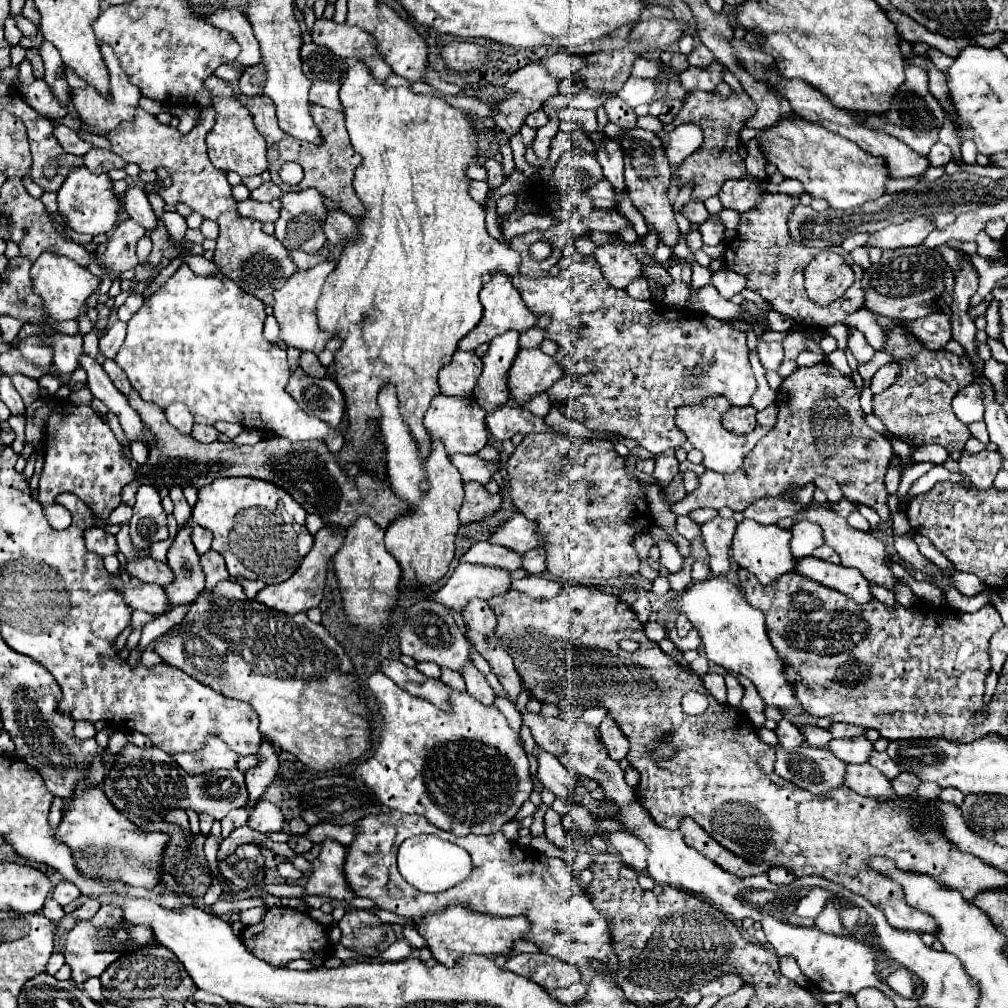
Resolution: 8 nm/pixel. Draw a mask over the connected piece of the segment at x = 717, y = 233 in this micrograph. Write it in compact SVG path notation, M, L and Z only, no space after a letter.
M707 220L703 224L697 226L697 230L701 232L701 238L707 246L717 246L721 244L723 240L723 234L725 234L725 226L719 222L719 220Z

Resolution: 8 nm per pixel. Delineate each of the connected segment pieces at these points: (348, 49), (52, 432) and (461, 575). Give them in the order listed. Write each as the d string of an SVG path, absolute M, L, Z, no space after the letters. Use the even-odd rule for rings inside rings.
M317 20L311 32L311 40L319 46L327 46L333 54L343 58L359 58L363 60L375 74L379 82L389 76L391 68L384 58L377 52L377 44L363 28L337 24L333 20Z
M65 402L65 408L55 406L51 410L51 414L45 422L45 468L41 472L39 490L37 490L37 500L43 504L47 520L53 518L53 516L49 516L51 506L53 506L53 498L61 492L75 494L77 498L81 498L93 510L93 516L97 516L101 520L107 520L109 514L121 504L123 486L129 484L135 478L135 475L136 472L129 466L129 462L123 460L121 446L115 440L111 428L91 406L75 406L71 402Z
M459 564L455 572L449 576L447 584L431 594L431 598L443 604L449 610L461 614L463 606L473 598L489 600L497 594L509 590L511 578L507 570L489 568L489 566L475 566L475 564Z

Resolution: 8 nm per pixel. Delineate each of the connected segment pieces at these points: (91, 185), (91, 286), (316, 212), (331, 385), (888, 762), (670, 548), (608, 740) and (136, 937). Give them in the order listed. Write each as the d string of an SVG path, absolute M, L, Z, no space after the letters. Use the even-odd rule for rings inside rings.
M77 166L75 170L71 170L57 192L57 202L67 226L71 226L75 232L97 236L109 232L117 222L119 202L111 190L111 180L107 178L107 174L93 174L91 170L87 170L87 166Z
M45 250L35 262L33 262L33 268L31 268L31 280L33 280L33 288L35 288L35 294L39 294L45 302L45 308L47 308L47 314L53 318L53 320L75 320L79 310L81 310L81 304L89 298L89 294L93 294L93 290L101 284L101 278L93 276L87 268L79 266L75 260L71 258L63 258L51 250Z
M303 190L303 192L287 192L281 196L283 208L281 208L281 216L275 222L275 238L287 248L287 250L303 250L307 254L315 254L317 250L321 250L327 242L325 234L323 234L323 226L325 226L325 216L329 212L323 194L319 194L319 190Z
M297 368L289 378L287 392L307 414L315 414L327 424L339 426L345 412L345 398L333 380L311 378Z
M873 750L871 752L871 758L869 758L869 764L871 766L875 766L885 778L889 778L889 780L893 780L901 770L899 770L899 766L895 766L895 762L885 754L885 752L877 752L877 750Z
M663 538L663 540L657 540L655 544L661 550L661 564L669 572L679 572L681 570L681 564L683 564L683 558L679 556L677 546L673 544L673 540L671 538Z
M605 716L605 720L599 726L599 732L603 736L603 742L615 760L623 760L629 752L629 738L621 732L621 728L615 724L611 716Z
M101 906L93 918L77 922L75 928L67 930L65 936L59 934L59 924L57 924L53 942L55 942L55 950L63 950L65 964L71 968L71 980L77 984L85 982L91 976L101 976L101 972L121 954L133 952L145 944L155 944L151 930L147 930L147 926L131 926L121 920L119 906Z

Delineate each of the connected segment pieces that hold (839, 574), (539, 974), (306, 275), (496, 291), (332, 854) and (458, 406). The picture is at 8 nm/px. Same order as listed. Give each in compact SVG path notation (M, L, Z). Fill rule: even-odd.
M807 556L807 558L795 560L793 572L801 574L805 578L811 578L813 582L821 582L827 588L835 588L835 590L855 598L855 602L867 602L871 598L869 582L855 568L845 568L841 564L823 562L815 556Z
M515 954L503 964L505 970L525 976L539 984L545 990L567 988L573 982L579 982L579 972L575 966L551 958L547 954Z
M321 262L309 270L297 270L291 278L287 278L287 282L275 290L275 304L273 304L273 316L277 318L279 326L281 326L281 340L287 346L295 346L299 350L309 350L313 354L319 354L327 340L331 340L335 334L333 332L325 332L319 328L317 322L317 300L323 288L323 282L327 280L327 276L333 272L335 262Z
M493 274L491 280L483 286L483 290L481 290L481 304L483 304L483 318L465 338L459 340L457 348L461 348L461 350L475 350L479 344L491 342L497 334L503 334L507 330L525 332L525 330L535 326L537 316L523 304L521 294L515 290L515 286L511 284L511 280L505 274Z
M325 838L319 856L311 862L313 870L305 884L305 896L329 896L335 900L353 898L343 876L343 862L345 846L333 838Z
M437 394L431 400L429 410L425 412L425 428L441 438L447 454L477 454L487 444L487 426L485 426L485 410L471 398L459 398L459 396L443 396Z

